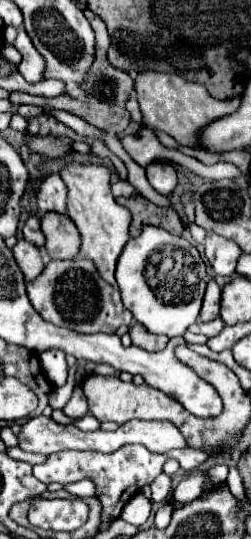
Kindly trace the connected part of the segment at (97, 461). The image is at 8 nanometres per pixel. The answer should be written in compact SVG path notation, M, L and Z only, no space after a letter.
M124 445L114 453L98 453L98 451L64 451L64 453L54 453L48 457L44 465L34 465L34 477L40 479L42 483L76 483L80 479L90 479L96 483L98 489L98 499L102 503L102 521L116 519L122 511L122 507L136 495L144 485L150 485L160 473L162 465L168 459L176 459L184 471L194 471L198 469L210 455L208 453L198 453L198 449L186 447L186 449L176 449L166 455L154 455L142 445Z

